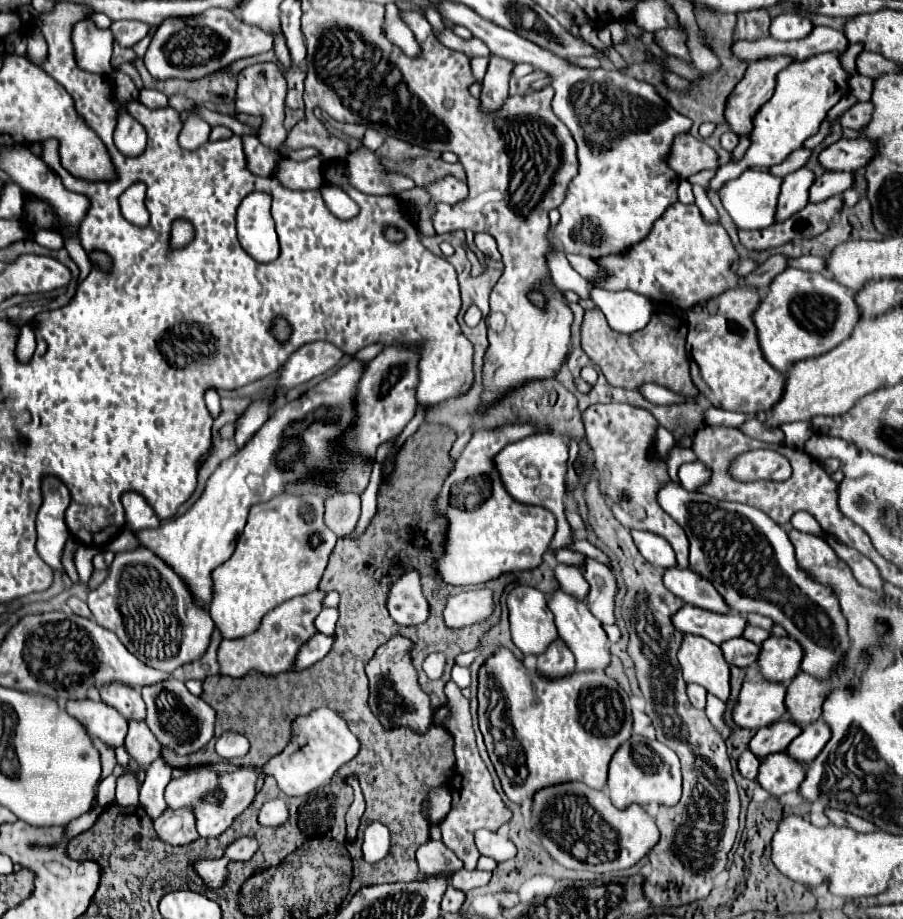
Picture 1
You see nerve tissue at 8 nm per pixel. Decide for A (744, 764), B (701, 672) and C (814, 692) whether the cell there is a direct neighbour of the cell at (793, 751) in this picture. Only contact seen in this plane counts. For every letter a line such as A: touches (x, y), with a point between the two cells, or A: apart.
A: apart
B: apart
C: touches (811, 722)

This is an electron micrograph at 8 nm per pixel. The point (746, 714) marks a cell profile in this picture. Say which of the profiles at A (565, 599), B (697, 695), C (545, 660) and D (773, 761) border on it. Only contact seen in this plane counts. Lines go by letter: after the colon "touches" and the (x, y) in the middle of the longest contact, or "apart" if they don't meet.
A: apart
B: apart
C: apart
D: apart

